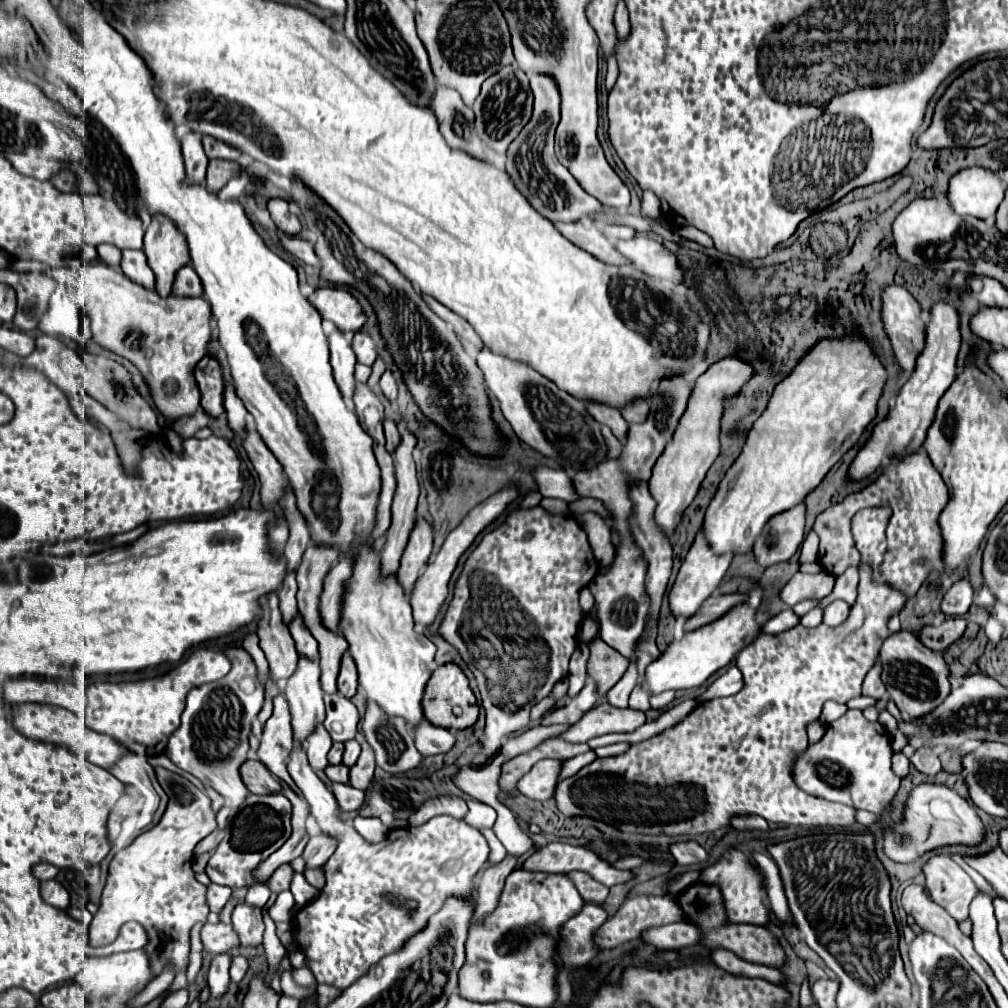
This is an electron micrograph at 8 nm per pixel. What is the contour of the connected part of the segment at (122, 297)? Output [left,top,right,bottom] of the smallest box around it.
[83,262,213,420]

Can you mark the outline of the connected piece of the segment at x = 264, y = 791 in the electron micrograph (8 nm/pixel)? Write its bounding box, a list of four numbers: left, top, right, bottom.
[241,760,281,796]

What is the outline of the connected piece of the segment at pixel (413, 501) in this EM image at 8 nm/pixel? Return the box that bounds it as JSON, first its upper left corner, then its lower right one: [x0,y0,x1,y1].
[381,428,419,576]

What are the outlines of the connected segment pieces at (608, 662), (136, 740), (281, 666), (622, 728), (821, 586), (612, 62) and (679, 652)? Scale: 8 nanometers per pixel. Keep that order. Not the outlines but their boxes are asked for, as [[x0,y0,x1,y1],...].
[[587,636,631,694],[86,648,231,754],[257,596,299,686],[557,704,645,742],[781,572,835,608],[605,48,619,90],[641,604,759,696]]

